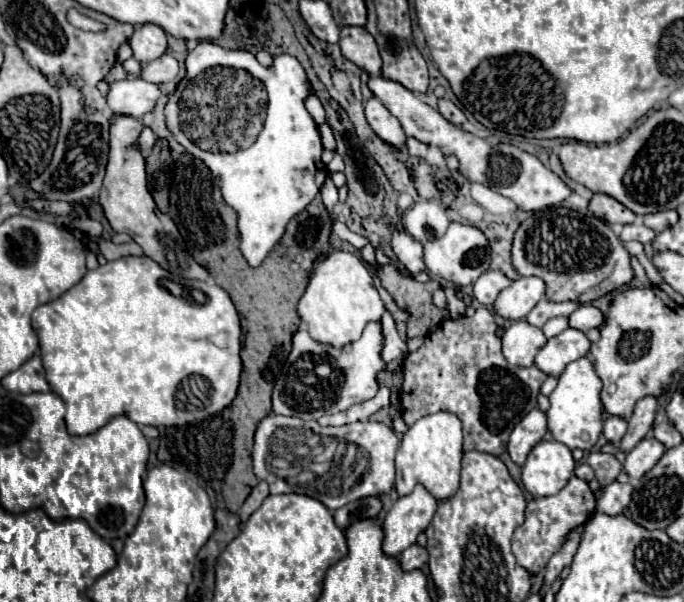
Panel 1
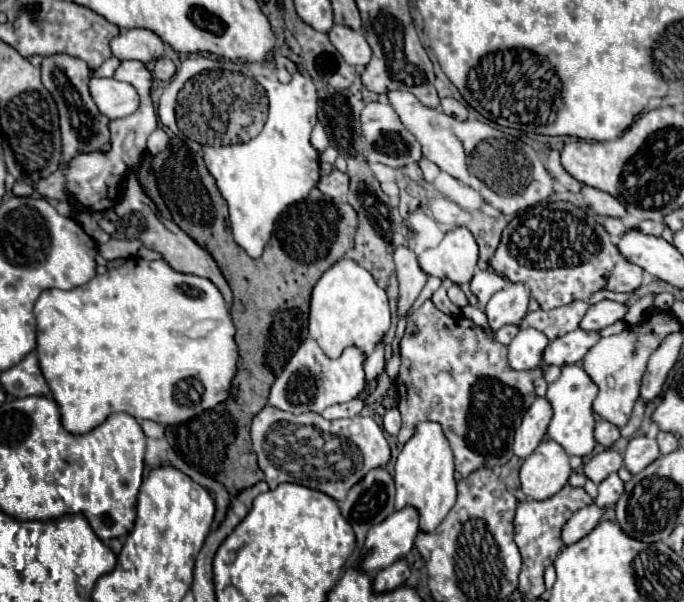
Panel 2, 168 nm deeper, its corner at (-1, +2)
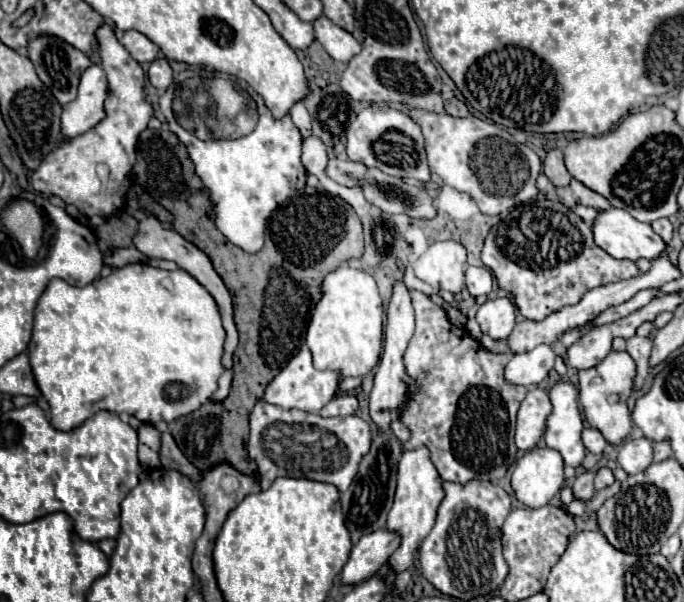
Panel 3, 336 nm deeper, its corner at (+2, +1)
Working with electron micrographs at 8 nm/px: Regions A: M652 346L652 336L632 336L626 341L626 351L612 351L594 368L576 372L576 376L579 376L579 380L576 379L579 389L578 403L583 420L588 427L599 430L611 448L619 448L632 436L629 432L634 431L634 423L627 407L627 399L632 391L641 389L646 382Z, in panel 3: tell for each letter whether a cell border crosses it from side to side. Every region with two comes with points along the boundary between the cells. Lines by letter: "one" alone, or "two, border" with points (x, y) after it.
A: two, border (626, 350), (626, 353), (635, 365), (633, 378), (633, 387), (635, 389)

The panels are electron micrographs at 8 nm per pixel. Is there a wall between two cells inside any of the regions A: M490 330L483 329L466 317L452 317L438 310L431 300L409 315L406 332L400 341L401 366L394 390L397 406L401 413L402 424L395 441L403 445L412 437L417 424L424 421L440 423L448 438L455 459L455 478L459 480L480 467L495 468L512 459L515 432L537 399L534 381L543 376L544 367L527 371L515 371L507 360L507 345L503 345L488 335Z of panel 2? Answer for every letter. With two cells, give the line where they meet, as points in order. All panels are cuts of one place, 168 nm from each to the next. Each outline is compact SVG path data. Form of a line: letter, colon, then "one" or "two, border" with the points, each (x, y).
A: one

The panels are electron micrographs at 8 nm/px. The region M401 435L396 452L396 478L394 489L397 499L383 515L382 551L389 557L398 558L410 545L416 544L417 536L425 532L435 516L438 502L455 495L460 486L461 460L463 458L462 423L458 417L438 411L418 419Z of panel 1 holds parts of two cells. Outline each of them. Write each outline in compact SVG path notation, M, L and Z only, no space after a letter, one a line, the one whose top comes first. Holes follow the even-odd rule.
M438 411L418 419L409 430L401 435L396 452L396 478L394 489L398 498L409 495L417 484L423 485L437 502L455 495L460 486L461 460L463 458L462 423L458 417Z
M420 484L416 485L411 494L397 497L381 519L383 553L398 558L404 549L416 544L417 536L425 532L437 507L435 497Z

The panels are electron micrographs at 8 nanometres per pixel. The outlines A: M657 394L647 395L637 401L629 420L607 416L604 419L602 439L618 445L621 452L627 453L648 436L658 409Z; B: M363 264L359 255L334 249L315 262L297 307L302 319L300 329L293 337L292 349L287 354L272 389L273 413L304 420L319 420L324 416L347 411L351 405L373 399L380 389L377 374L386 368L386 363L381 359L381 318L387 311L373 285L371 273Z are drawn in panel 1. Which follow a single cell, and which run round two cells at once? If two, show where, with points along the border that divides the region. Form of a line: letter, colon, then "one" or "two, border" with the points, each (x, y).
A: two, border (627, 420), (626, 430), (617, 444)
B: two, border (380, 322), (370, 322), (358, 338), (341, 347), (316, 340), (301, 325)

